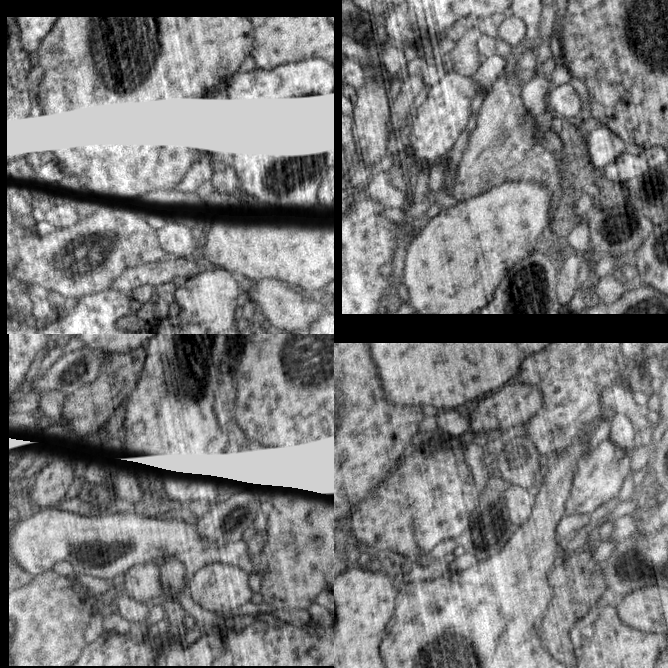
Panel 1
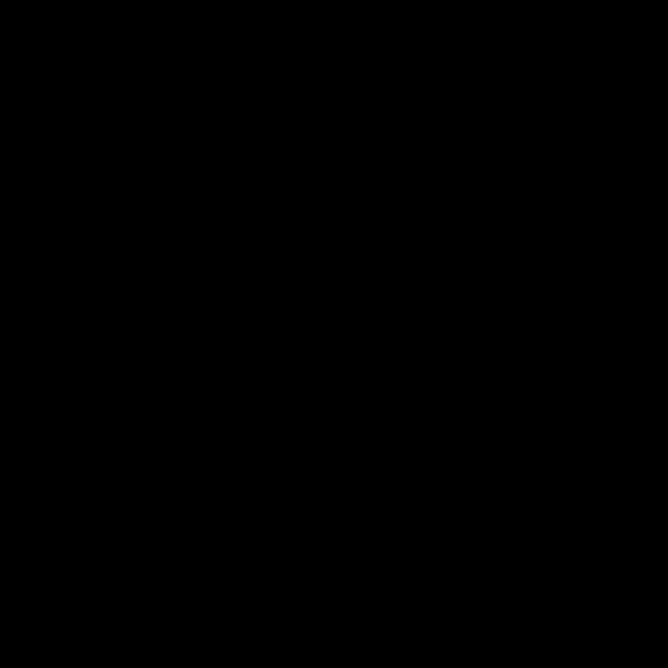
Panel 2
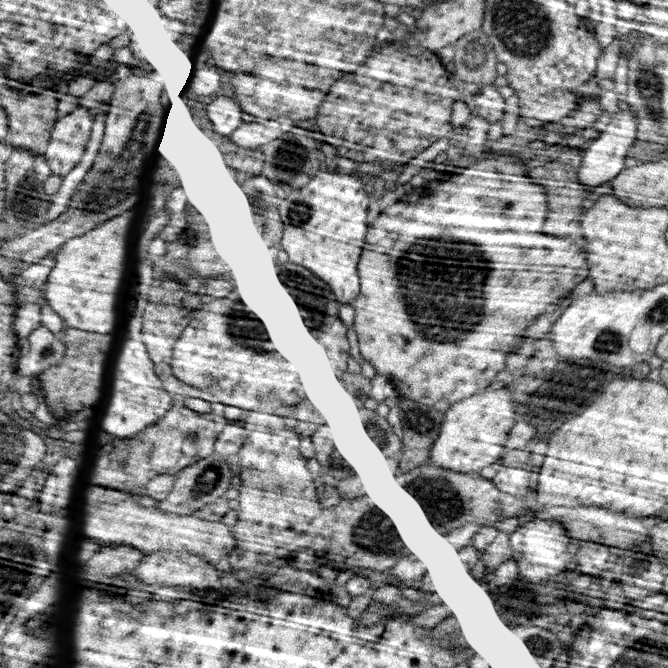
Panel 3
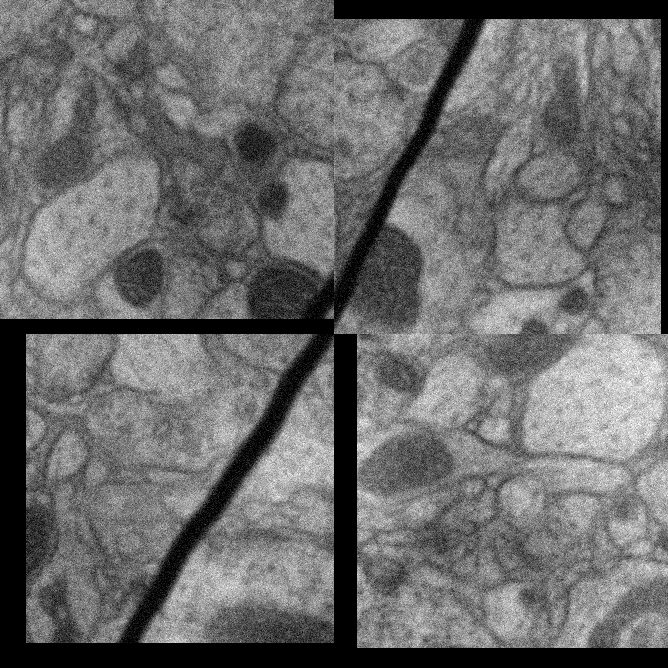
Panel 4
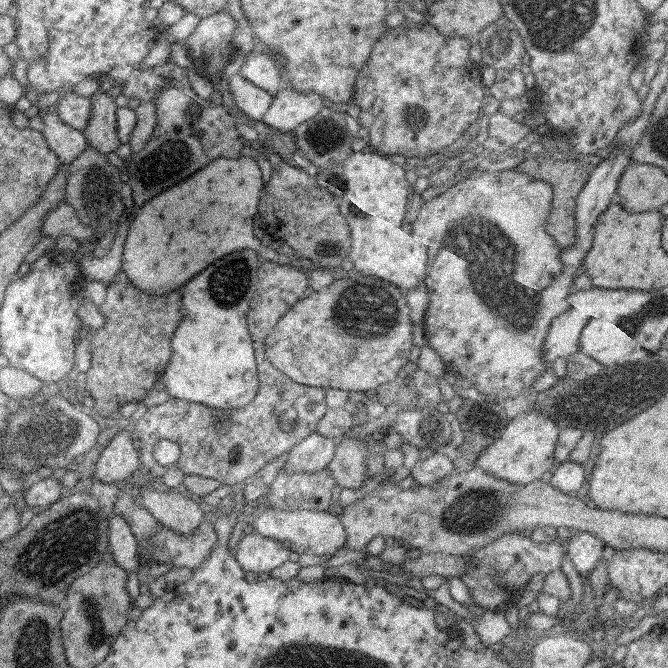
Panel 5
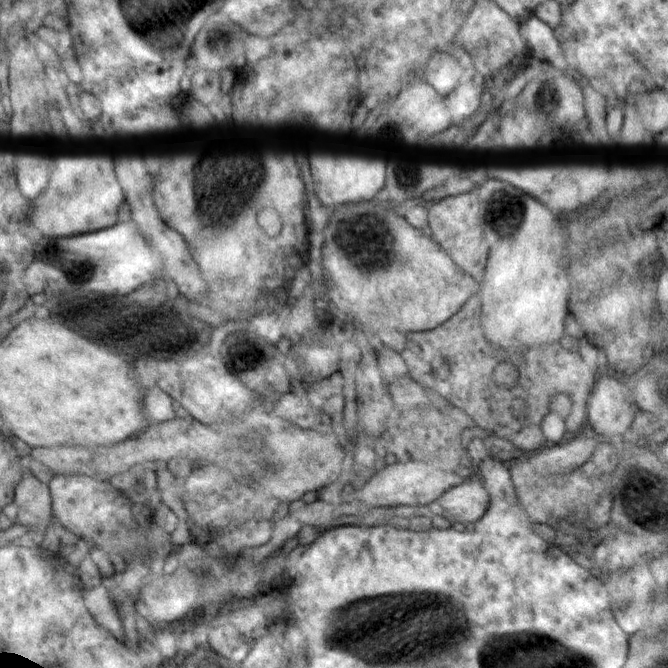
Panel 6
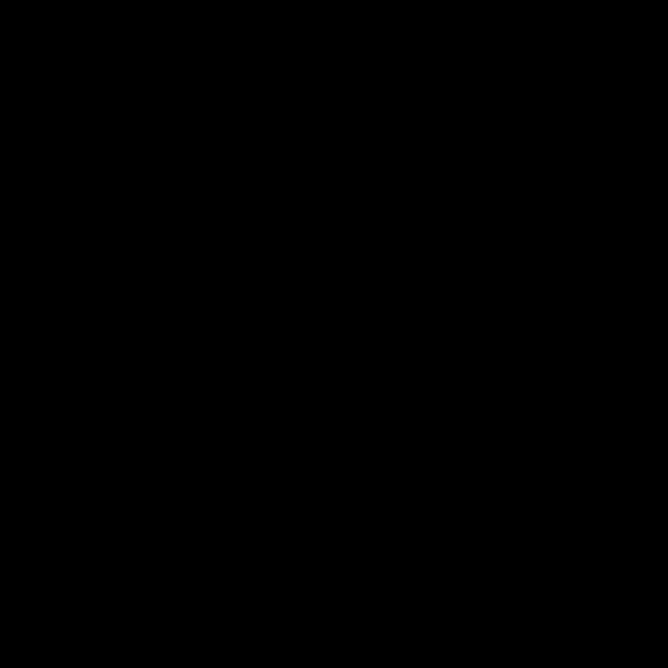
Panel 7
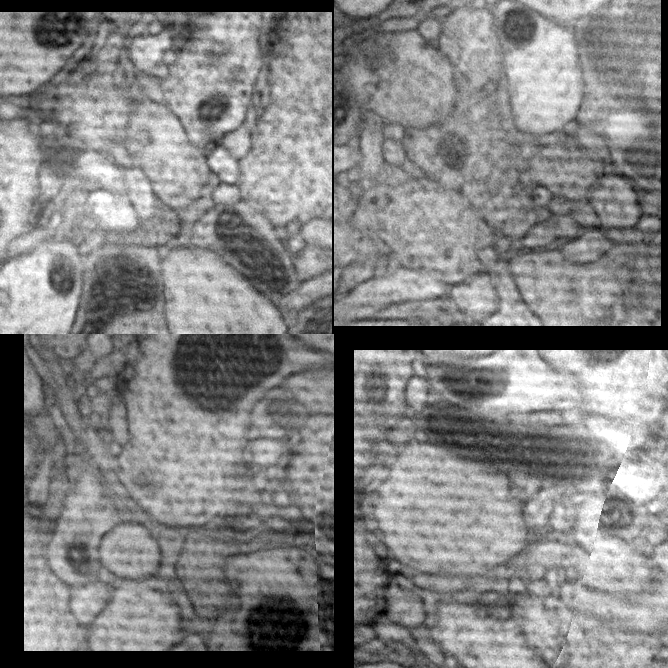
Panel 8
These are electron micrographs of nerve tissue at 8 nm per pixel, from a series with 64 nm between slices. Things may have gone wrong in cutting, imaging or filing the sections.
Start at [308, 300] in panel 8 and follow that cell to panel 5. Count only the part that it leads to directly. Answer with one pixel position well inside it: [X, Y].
[68, 144]

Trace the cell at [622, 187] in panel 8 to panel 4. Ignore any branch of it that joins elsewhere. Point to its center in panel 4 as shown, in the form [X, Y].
[70, 455]

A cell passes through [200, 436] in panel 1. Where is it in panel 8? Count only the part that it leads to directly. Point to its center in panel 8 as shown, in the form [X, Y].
[543, 71]

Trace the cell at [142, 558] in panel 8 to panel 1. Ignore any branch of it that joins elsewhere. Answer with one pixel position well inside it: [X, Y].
[656, 609]

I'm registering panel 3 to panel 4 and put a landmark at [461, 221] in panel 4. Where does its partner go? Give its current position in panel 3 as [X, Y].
[547, 224]

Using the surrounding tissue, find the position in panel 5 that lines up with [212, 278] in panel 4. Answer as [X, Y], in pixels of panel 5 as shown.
[298, 286]

